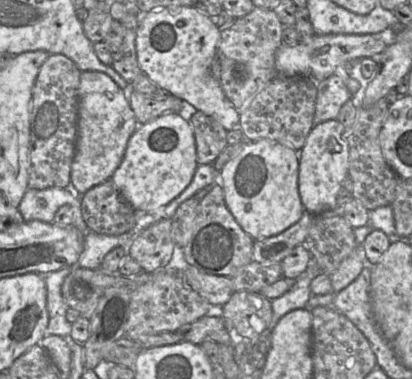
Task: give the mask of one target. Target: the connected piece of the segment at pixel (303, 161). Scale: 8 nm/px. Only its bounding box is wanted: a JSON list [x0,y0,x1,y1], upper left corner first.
[299,119,349,215]

